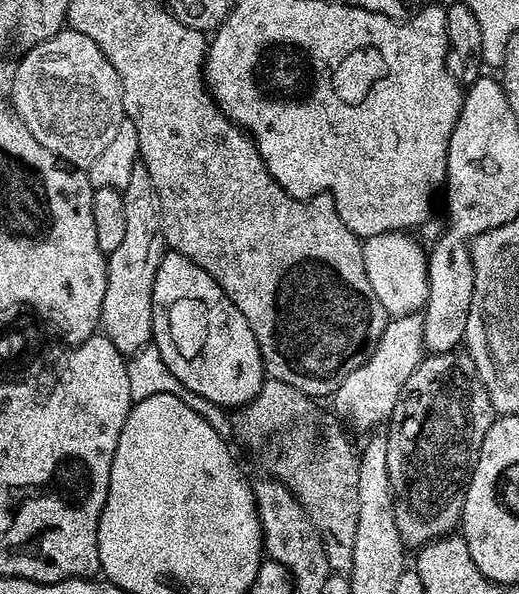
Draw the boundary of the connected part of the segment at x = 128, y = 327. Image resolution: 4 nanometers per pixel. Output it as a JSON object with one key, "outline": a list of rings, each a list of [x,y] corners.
{"outline":[[[141,164],[134,166],[132,177],[121,192],[128,225],[124,231],[124,241],[106,259],[106,291],[100,330],[108,340],[112,340],[112,344],[116,344],[123,356],[131,356],[151,345],[154,333],[152,292],[160,260],[168,247],[162,234],[160,196],[152,184],[152,176],[148,176],[148,168]]]}

